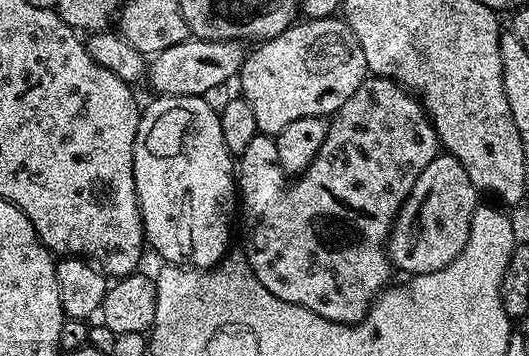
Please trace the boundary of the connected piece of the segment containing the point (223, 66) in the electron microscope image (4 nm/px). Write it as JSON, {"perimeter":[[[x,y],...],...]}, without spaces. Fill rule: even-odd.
{"perimeter":[[[187,39],[153,54],[148,61],[148,82],[163,97],[200,97],[212,87],[233,82],[242,72],[247,50],[241,41]]]}

